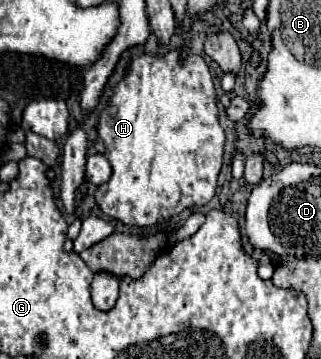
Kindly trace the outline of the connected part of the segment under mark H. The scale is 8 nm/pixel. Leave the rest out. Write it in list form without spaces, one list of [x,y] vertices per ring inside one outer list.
[[[173,50],[163,58],[147,54],[135,58],[127,76],[115,88],[111,104],[99,118],[95,148],[111,162],[113,174],[109,182],[97,188],[95,200],[103,214],[117,218],[123,224],[149,228],[177,216],[185,208],[201,208],[215,196],[217,176],[223,164],[225,132],[217,120],[213,78],[203,58],[187,56],[185,64],[179,64],[179,56],[179,50]]]

